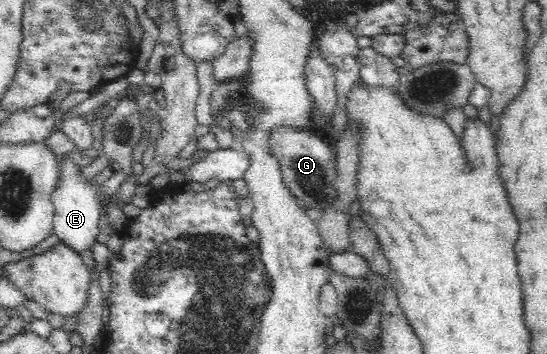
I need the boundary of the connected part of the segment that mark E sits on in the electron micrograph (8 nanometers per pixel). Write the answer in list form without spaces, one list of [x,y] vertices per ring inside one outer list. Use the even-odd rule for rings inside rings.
[[[67,154],[56,156],[59,167],[58,186],[51,195],[51,202],[55,209],[53,230],[60,242],[67,245],[77,254],[96,242],[96,236],[100,233],[100,200],[92,185],[82,174],[82,168],[78,166]]]

